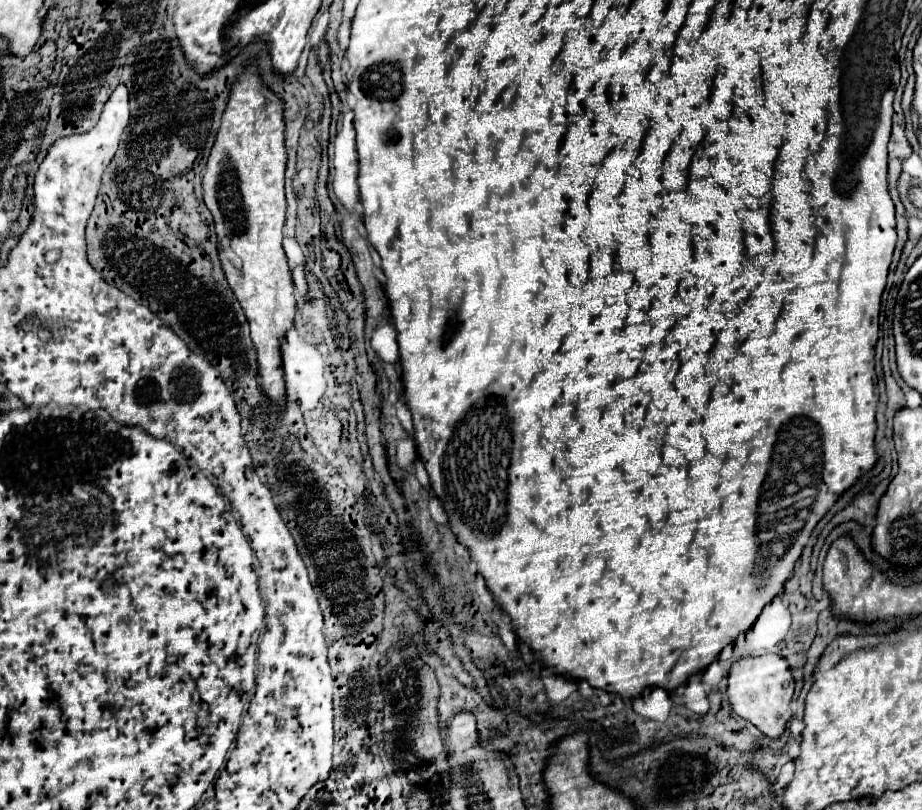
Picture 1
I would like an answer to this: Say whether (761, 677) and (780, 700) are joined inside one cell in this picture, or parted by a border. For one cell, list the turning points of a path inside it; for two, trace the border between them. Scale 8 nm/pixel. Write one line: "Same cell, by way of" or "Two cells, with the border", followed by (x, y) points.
Same cell, by way of (768, 696)

